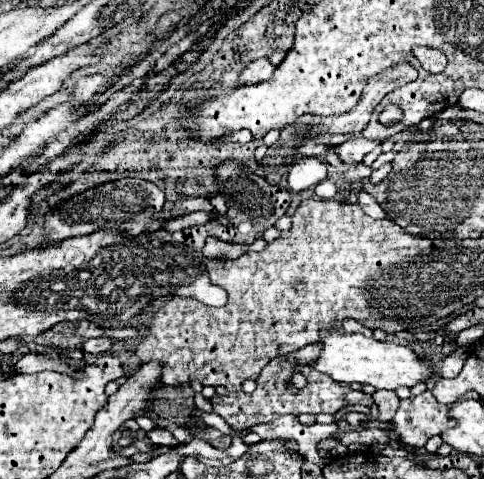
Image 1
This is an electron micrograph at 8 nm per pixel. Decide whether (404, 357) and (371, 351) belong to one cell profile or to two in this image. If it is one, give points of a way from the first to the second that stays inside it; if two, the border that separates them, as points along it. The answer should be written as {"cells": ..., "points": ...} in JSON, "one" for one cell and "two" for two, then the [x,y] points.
{"cells":"one","points":[[388,354]]}

